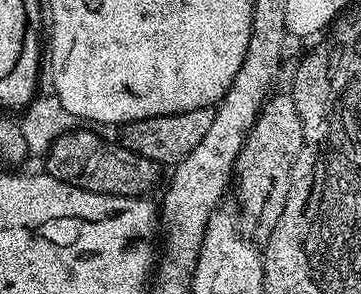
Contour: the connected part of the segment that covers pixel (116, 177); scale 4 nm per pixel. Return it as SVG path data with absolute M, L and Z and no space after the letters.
M76 128L56 138L43 161L46 175L59 178L76 188L108 196L142 197L149 193L147 191L158 182L163 172L162 167L153 160L136 155L115 142L110 146L105 139L83 128Z

